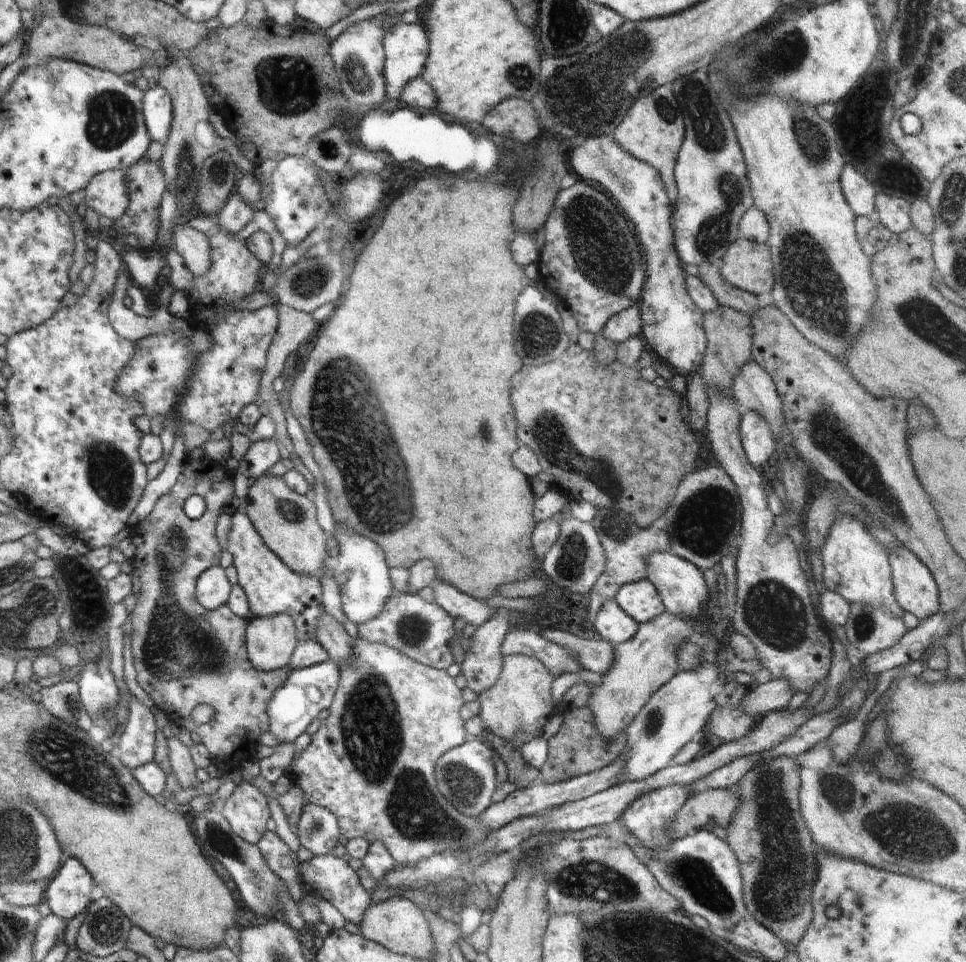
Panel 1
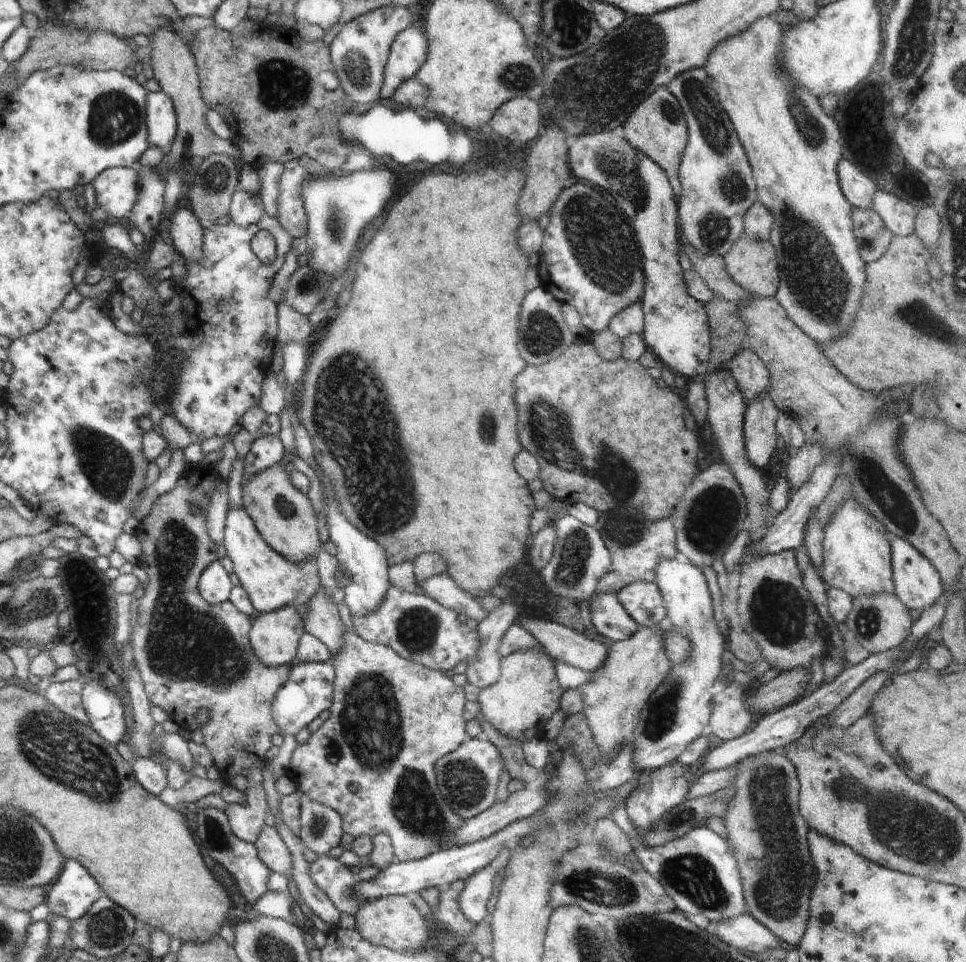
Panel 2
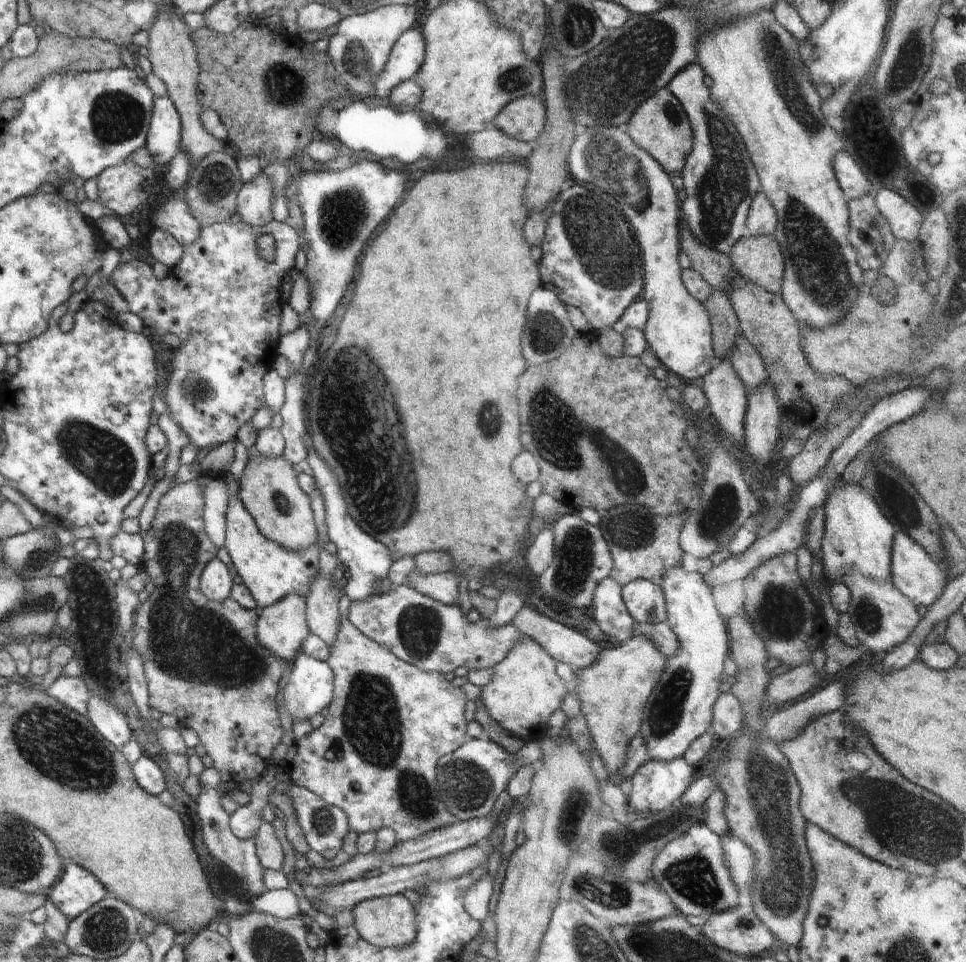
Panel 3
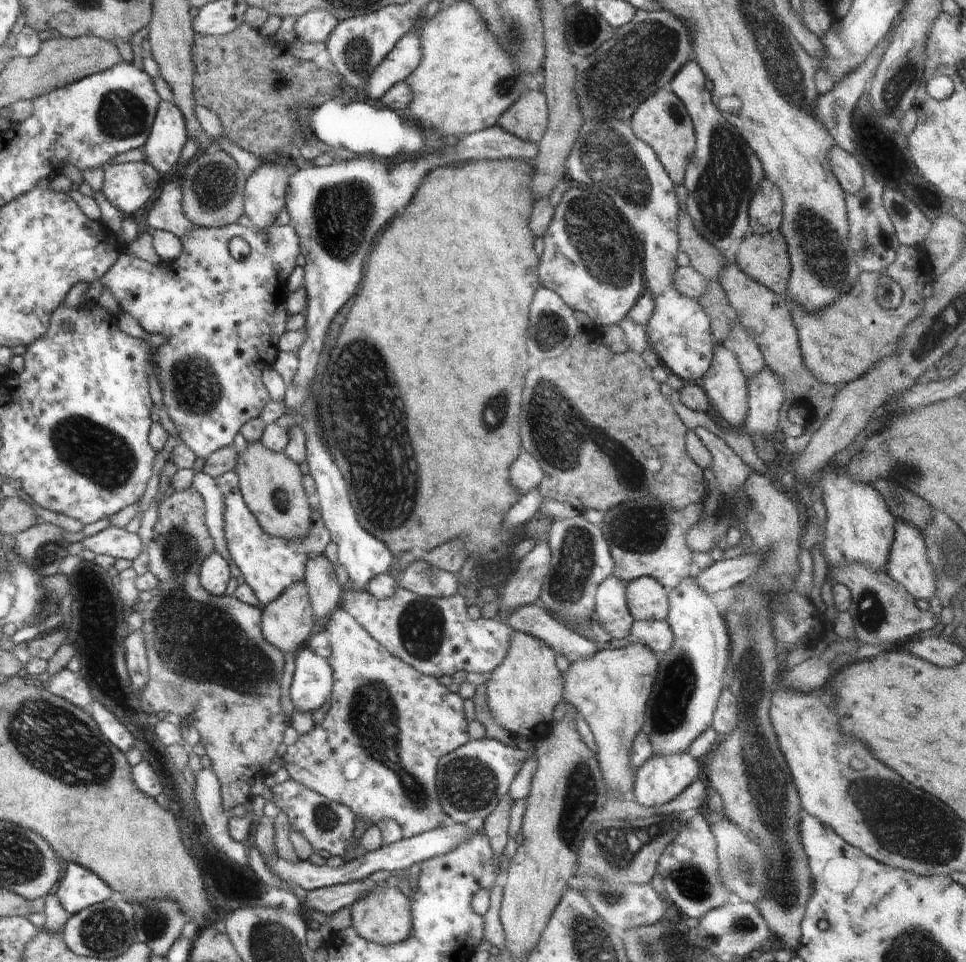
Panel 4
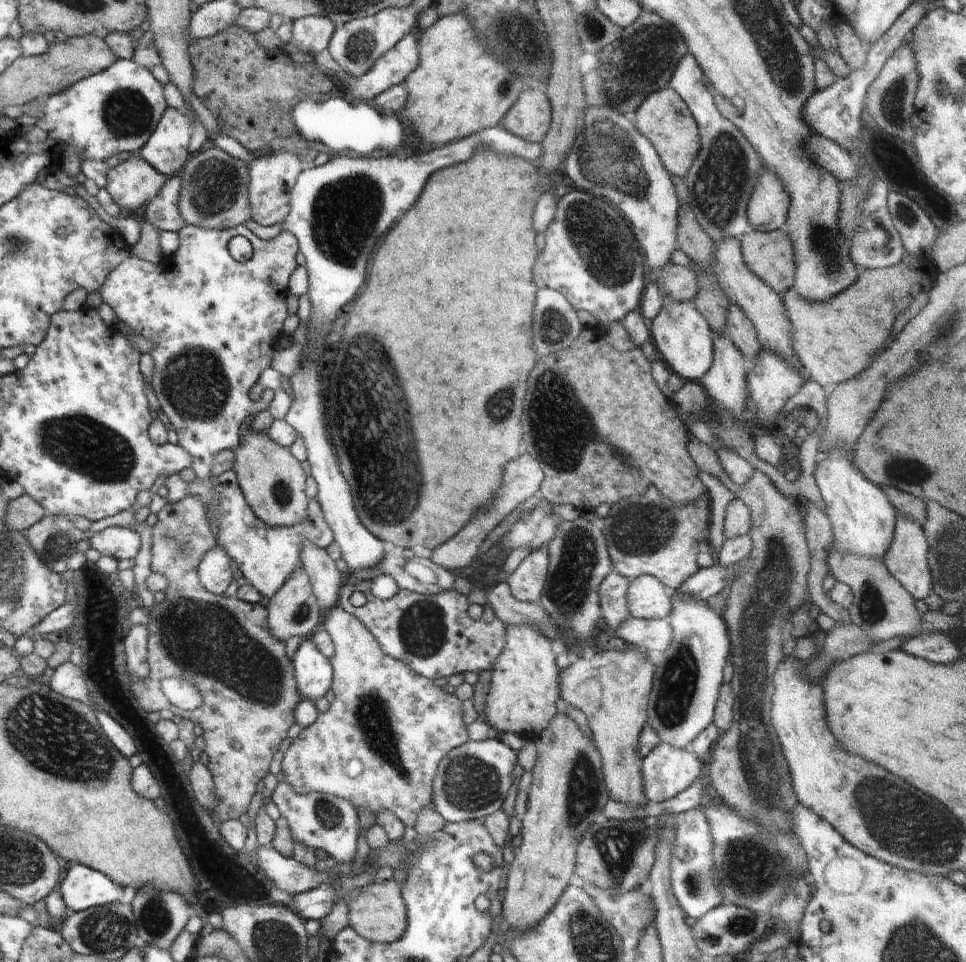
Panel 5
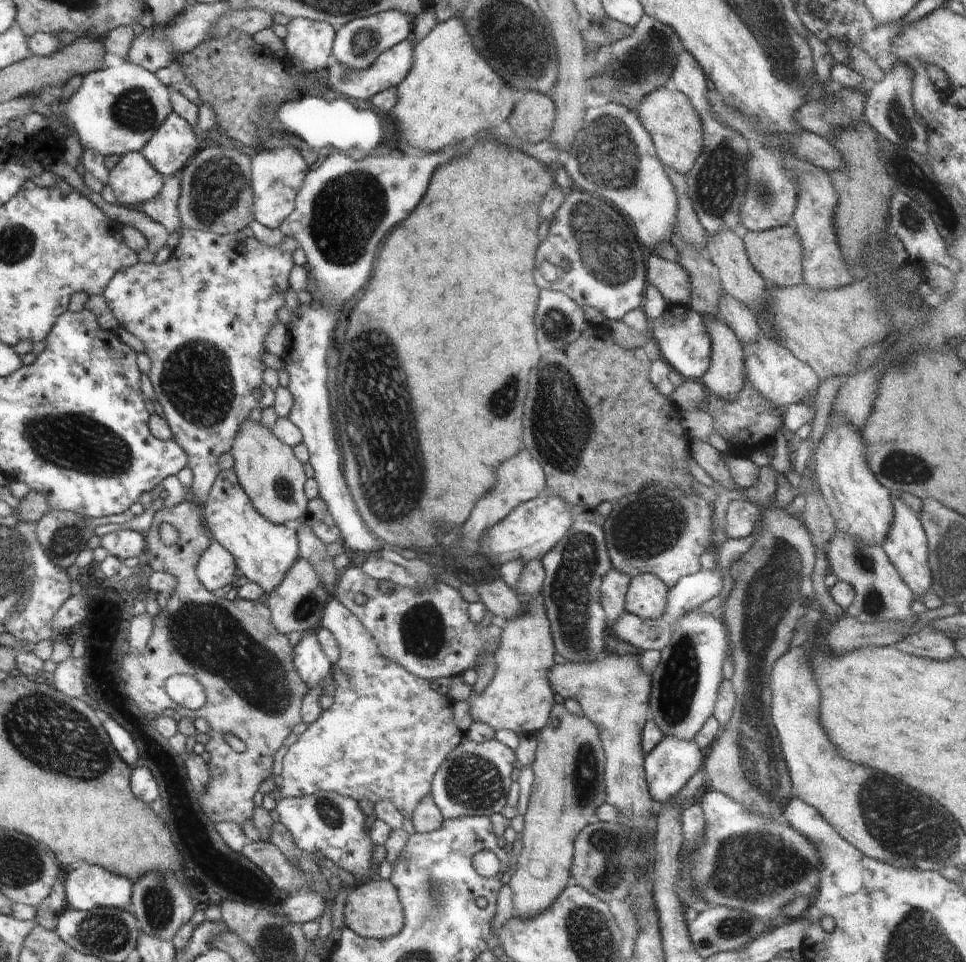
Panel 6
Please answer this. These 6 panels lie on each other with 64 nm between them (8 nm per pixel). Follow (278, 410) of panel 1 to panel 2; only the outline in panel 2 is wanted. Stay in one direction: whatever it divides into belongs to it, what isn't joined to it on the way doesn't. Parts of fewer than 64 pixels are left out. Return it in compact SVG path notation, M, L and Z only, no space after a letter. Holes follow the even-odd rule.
M278 303L277 335L275 338L275 353L272 360L272 371L278 372L282 368L283 354L281 348L283 344L294 339L309 337L313 332L311 322L308 322L308 316L300 314L294 308L288 306L288 303Z

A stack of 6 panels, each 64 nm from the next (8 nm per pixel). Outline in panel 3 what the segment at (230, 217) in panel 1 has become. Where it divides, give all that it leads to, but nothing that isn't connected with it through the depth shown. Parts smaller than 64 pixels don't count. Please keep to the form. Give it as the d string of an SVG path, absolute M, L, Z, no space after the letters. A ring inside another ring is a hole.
M260 173L252 181L243 183L237 194L237 209L241 220L253 227L260 227L272 219L271 198L273 186L269 178Z

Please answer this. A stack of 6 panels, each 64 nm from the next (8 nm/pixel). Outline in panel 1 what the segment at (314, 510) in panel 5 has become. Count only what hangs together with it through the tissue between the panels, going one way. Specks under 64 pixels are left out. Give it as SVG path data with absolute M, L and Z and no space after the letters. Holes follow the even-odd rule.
M241 510L231 512L225 550L232 554L238 584L246 593L252 617L273 617L278 613L288 613L294 619L298 641L315 636L317 620L323 611L322 589L318 577L308 573L300 574L285 565L266 546L252 521Z

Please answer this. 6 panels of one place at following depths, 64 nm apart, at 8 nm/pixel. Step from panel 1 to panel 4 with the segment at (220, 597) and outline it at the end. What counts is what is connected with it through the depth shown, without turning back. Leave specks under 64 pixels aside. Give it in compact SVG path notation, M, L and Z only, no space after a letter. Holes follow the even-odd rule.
M214 552L204 559L199 570L199 583L204 590L214 596L222 596L230 578L230 567L219 552Z

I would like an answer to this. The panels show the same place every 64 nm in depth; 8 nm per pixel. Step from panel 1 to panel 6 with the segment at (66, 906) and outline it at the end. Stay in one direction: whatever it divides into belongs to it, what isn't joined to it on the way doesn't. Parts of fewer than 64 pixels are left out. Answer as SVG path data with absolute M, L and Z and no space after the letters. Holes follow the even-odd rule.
M83 863L64 875L68 907L87 911L97 907L130 910L133 883L130 878L116 876L108 868Z

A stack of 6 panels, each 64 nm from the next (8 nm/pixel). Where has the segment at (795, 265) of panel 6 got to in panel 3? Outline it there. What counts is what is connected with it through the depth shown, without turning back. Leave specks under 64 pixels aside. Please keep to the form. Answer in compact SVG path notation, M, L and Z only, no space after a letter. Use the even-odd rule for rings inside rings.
M747 234L738 239L728 256L736 276L780 294L785 266L774 235Z

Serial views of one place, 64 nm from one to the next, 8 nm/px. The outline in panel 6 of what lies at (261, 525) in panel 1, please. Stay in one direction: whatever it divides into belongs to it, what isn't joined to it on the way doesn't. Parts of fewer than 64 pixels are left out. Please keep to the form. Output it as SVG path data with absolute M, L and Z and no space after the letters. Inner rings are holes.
M254 414L241 424L233 447L228 452L234 457L233 469L252 506L266 520L293 525L308 515L310 500L305 495L308 477L303 464L295 457L293 447L283 443L273 430Z

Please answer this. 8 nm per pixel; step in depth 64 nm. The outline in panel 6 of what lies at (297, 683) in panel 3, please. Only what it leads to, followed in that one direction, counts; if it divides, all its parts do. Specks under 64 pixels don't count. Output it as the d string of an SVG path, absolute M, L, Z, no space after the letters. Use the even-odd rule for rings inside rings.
M314 629L301 634L298 644L293 648L293 661L299 677L310 689L326 678L333 668L317 641Z

